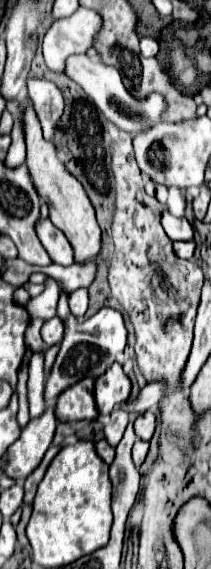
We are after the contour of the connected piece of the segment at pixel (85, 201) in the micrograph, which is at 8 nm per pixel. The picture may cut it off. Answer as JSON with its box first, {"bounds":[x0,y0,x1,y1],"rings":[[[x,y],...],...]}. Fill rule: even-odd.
{"bounds":[23,103,101,265],"rings":[[[27,103],[23,125],[25,125],[25,143],[27,143],[27,167],[29,167],[31,179],[35,183],[35,189],[49,205],[49,217],[51,217],[53,225],[59,227],[65,233],[65,237],[69,239],[69,243],[75,251],[75,261],[79,265],[83,265],[83,263],[95,259],[101,251],[101,229],[95,219],[95,209],[93,209],[83,185],[57,159],[55,145],[51,141],[43,139],[39,119],[29,103]]]}

